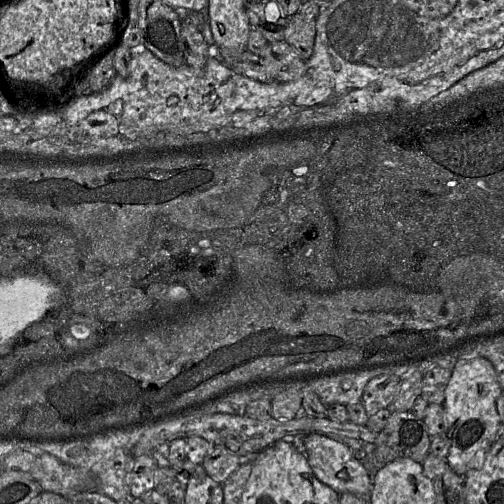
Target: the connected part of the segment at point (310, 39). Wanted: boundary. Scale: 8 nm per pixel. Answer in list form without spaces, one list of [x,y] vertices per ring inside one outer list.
[[[299,13],[290,17],[284,41],[290,44],[305,61],[313,53],[315,36],[315,20],[305,19]]]

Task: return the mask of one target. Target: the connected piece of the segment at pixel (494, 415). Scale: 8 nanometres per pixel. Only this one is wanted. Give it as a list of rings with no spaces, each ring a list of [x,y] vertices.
[[[486,358],[458,361],[451,371],[443,402],[445,436],[449,443],[446,462],[457,475],[464,477],[469,470],[483,465],[502,424],[497,410],[502,391],[495,369]]]

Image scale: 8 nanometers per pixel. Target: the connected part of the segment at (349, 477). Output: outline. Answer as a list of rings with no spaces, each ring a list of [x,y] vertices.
[[[307,433],[302,438],[304,454],[313,473],[322,483],[339,494],[350,492],[360,497],[371,494],[373,486],[368,471],[346,445],[319,433]]]

